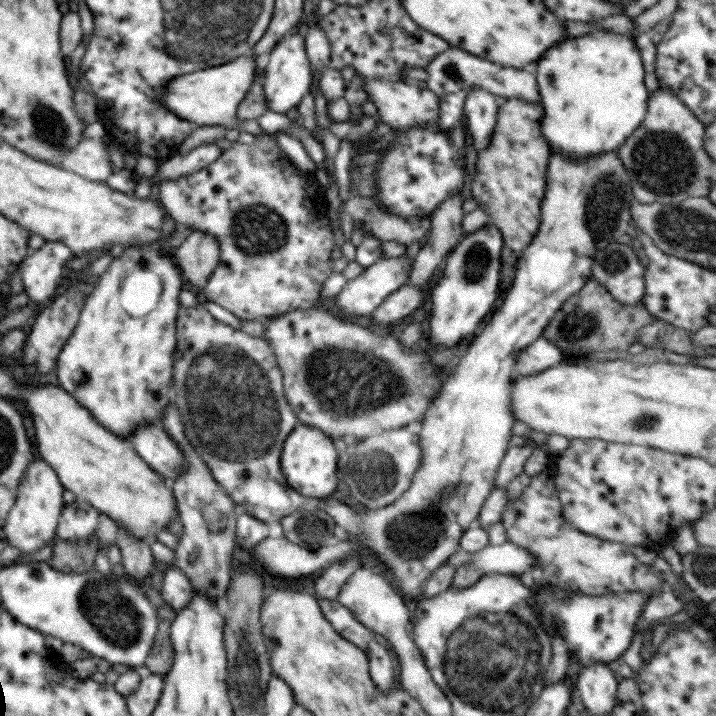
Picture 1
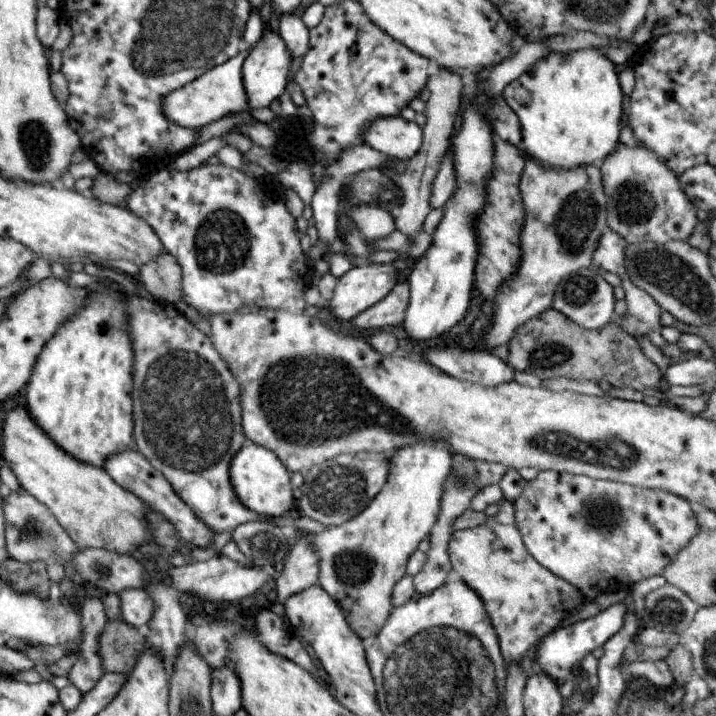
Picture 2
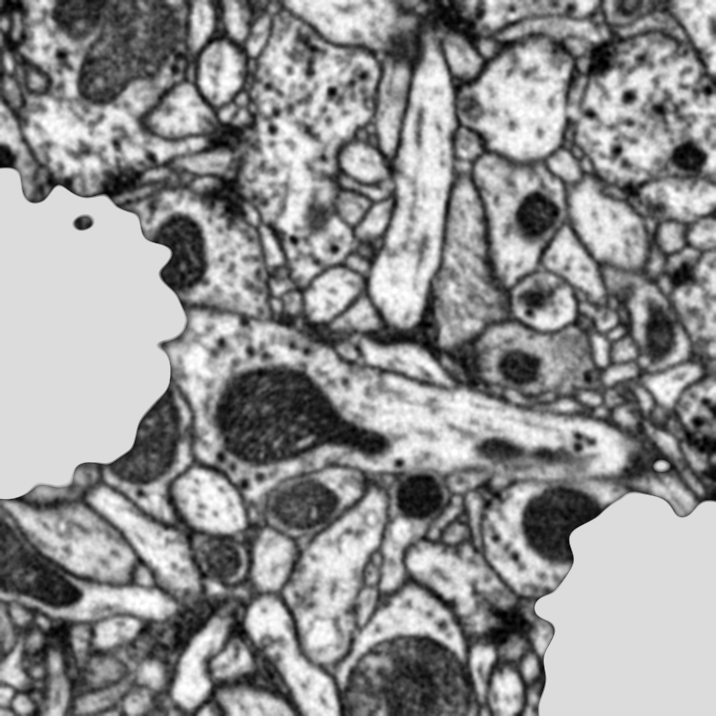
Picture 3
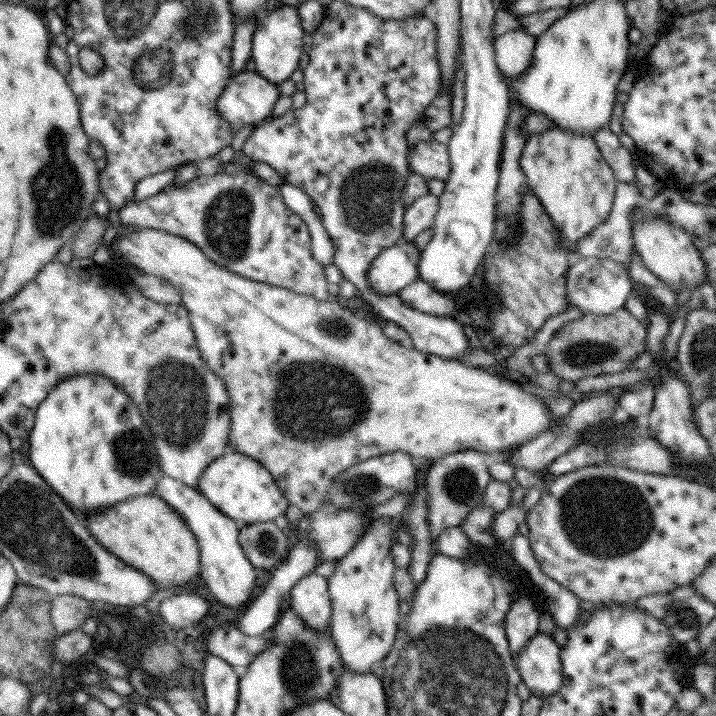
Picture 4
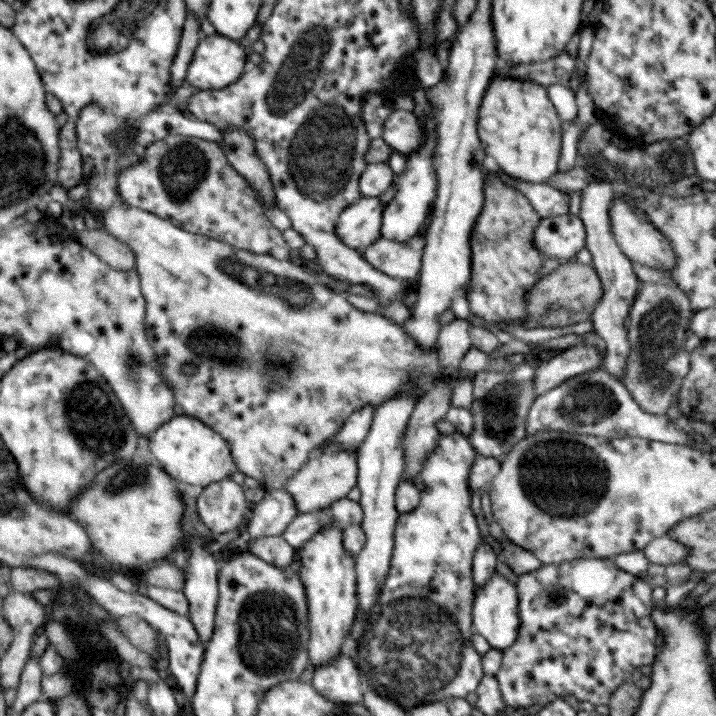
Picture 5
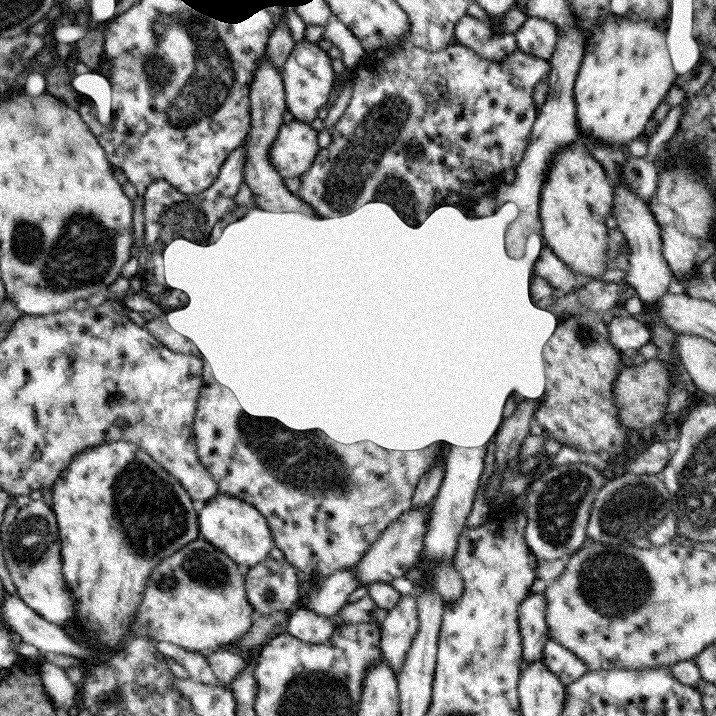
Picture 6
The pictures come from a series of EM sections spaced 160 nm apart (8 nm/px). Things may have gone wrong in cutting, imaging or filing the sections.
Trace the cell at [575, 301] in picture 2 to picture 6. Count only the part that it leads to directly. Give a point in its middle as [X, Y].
[627, 334]

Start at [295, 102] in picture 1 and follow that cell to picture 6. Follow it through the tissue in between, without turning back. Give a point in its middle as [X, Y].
[308, 74]

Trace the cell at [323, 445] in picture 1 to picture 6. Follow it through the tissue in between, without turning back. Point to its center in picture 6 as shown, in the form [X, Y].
[227, 522]

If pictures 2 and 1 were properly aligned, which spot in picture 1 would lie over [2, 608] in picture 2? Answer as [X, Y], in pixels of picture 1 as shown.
[56, 608]

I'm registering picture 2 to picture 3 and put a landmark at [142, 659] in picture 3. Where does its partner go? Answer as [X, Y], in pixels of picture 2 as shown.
[181, 641]

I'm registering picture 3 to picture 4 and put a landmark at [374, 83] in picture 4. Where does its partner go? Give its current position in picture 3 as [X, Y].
[324, 97]

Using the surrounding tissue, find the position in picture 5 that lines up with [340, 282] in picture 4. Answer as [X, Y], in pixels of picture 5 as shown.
[294, 245]

